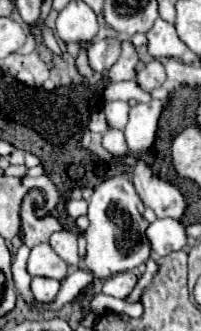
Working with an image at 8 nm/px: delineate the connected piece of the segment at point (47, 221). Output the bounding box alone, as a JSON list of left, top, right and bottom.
[23,212,63,248]

